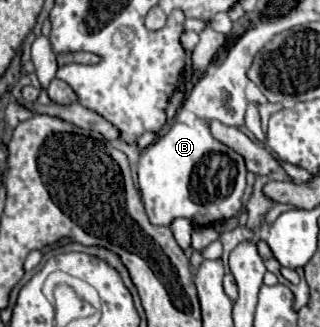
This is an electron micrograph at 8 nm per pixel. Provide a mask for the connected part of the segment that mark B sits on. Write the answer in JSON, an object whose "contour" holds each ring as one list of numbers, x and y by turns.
{"contour":[[195,119,195,125,175,123,161,139,143,149,139,159,139,187,153,225,171,225,173,219,185,217,197,227,207,227,237,215,247,185,245,177,245,159,217,141,205,119]]}

